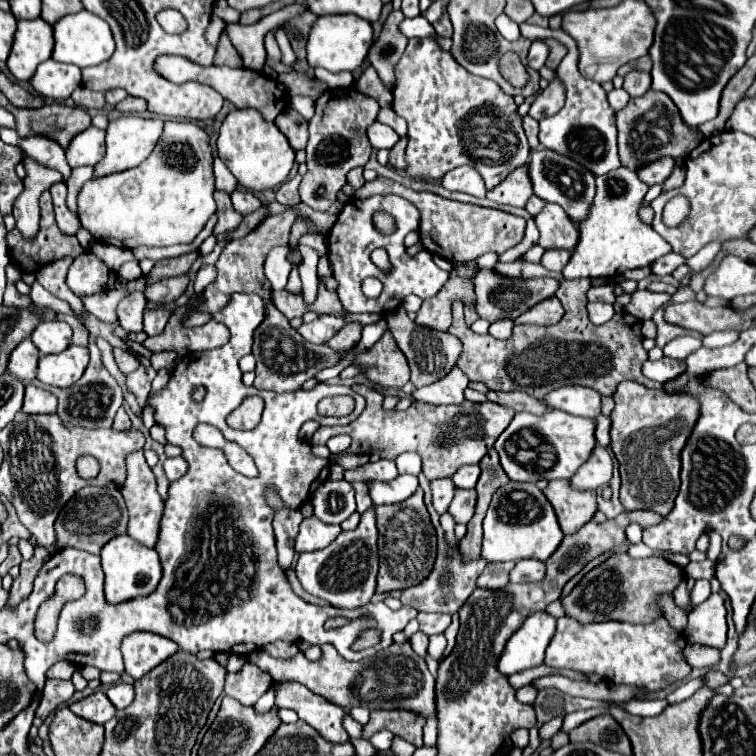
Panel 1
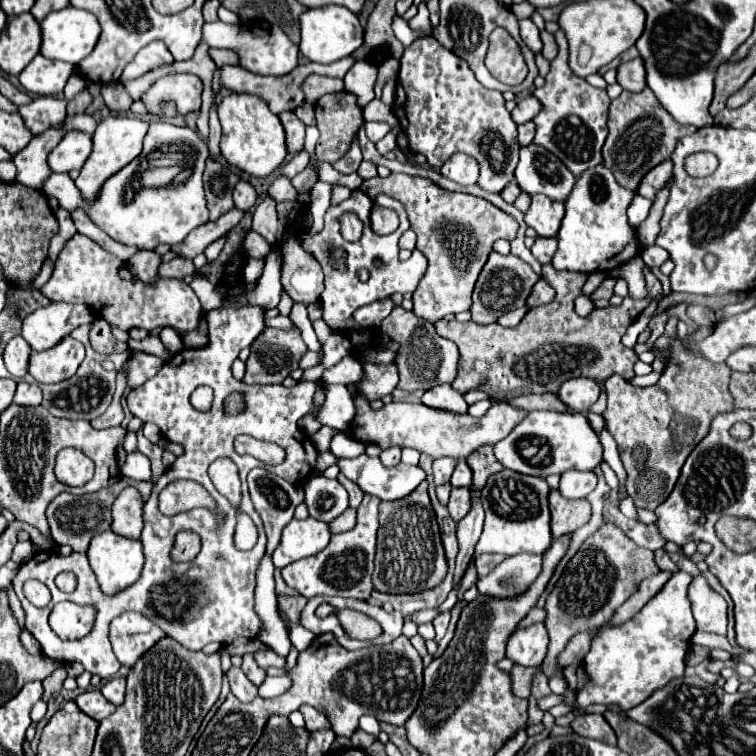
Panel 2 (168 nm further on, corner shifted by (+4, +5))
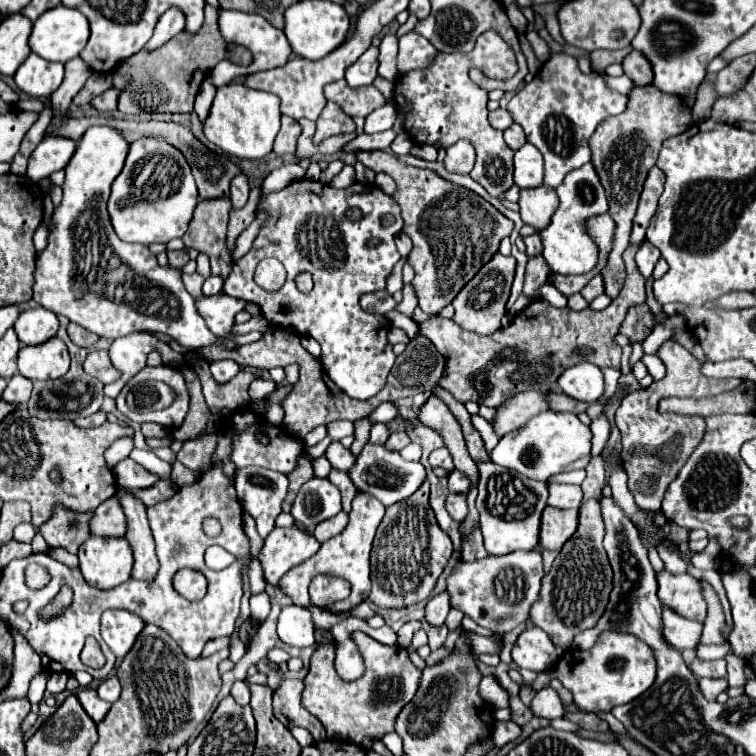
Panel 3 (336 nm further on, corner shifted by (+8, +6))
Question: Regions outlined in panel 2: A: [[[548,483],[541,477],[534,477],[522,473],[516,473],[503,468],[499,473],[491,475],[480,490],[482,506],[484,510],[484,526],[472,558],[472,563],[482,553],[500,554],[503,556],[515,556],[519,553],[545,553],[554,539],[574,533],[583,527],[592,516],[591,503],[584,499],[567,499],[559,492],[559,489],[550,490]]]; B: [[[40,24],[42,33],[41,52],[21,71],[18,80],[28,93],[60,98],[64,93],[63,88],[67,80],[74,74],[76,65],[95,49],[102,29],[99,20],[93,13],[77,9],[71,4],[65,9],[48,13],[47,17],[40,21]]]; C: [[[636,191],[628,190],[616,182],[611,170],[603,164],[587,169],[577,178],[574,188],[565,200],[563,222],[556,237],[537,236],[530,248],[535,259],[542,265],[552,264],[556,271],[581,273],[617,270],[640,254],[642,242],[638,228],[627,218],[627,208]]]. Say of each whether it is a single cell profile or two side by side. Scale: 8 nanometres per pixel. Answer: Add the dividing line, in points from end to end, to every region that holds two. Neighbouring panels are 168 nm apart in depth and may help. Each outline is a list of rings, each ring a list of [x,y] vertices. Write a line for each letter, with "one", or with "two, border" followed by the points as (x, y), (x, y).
A: two, border (550, 490), (547, 496), (547, 504), (550, 517), (550, 532), (554, 538)
B: two, border (39, 54), (51, 59), (65, 60), (74, 67)
C: two, border (556, 237), (557, 246), (552, 256), (552, 263)

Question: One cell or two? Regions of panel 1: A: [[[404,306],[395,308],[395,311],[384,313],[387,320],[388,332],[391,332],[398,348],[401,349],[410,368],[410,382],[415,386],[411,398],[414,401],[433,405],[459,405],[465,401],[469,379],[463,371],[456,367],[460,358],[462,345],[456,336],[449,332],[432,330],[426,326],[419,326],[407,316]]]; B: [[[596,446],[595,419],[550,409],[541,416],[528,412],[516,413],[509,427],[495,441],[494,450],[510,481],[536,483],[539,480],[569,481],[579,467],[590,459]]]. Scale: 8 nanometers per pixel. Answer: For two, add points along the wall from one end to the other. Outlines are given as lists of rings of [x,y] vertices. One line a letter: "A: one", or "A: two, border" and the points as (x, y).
A: two, border (456, 367), (440, 379), (415, 389)
B: one

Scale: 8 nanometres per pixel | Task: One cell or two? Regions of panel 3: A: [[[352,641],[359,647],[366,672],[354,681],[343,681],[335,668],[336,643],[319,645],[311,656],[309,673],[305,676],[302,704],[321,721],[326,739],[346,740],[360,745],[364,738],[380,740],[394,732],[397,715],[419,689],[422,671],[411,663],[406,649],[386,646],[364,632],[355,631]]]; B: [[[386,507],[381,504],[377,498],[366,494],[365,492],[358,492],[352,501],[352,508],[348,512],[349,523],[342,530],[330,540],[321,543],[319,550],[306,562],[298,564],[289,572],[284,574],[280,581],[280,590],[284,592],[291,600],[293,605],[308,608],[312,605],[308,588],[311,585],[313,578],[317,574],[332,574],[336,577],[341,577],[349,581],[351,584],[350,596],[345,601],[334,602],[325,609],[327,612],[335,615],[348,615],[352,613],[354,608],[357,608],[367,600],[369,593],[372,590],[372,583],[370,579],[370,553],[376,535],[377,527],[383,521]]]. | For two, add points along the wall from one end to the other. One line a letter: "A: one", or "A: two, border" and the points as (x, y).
A: one
B: one

